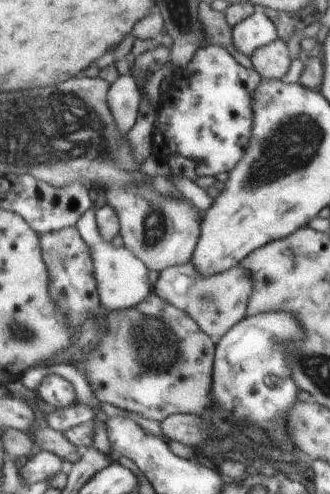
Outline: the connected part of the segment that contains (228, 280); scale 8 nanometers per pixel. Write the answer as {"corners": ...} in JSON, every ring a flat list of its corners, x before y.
{"corners":[[189,261,184,265,166,268,159,273,154,292,161,298,167,299,167,302,173,306,186,310,187,314,190,314,191,318,194,318,195,322,198,322,217,344,219,338,243,318,247,298,251,296,251,278,249,278,249,272,239,265,219,274,205,276,197,270,193,262]]}

